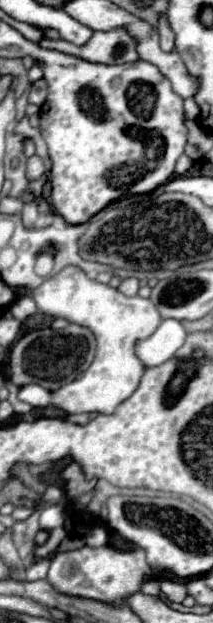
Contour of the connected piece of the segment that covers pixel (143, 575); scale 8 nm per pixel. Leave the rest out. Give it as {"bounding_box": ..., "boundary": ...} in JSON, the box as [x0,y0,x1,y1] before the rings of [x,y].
{"bounding_box":[47,545,157,603],"boundary":[[[85,545],[85,547],[75,549],[75,551],[55,553],[51,559],[47,581],[59,593],[113,603],[113,601],[123,601],[131,593],[139,591],[139,585],[155,573],[157,571],[153,567],[149,567],[149,563],[145,561],[145,553],[141,549],[117,551],[113,547],[93,549],[93,547]]]}

